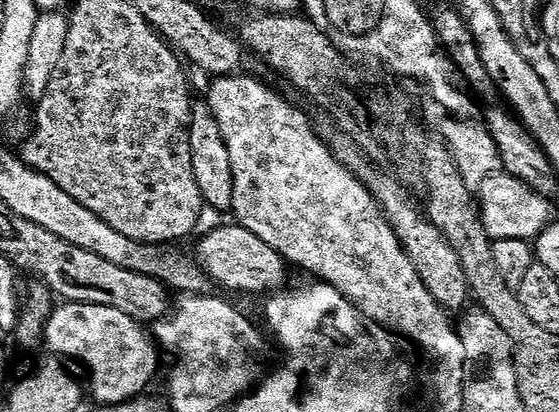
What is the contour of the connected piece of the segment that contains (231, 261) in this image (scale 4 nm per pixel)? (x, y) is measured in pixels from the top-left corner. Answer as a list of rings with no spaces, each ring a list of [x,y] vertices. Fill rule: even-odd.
[[[230,222],[212,230],[212,234],[201,237],[197,243],[192,256],[202,267],[202,273],[207,281],[214,283],[215,280],[220,287],[227,288],[230,292],[274,294],[287,287],[286,271],[288,268],[282,255],[264,242],[260,242],[260,238],[244,230],[237,222]]]

